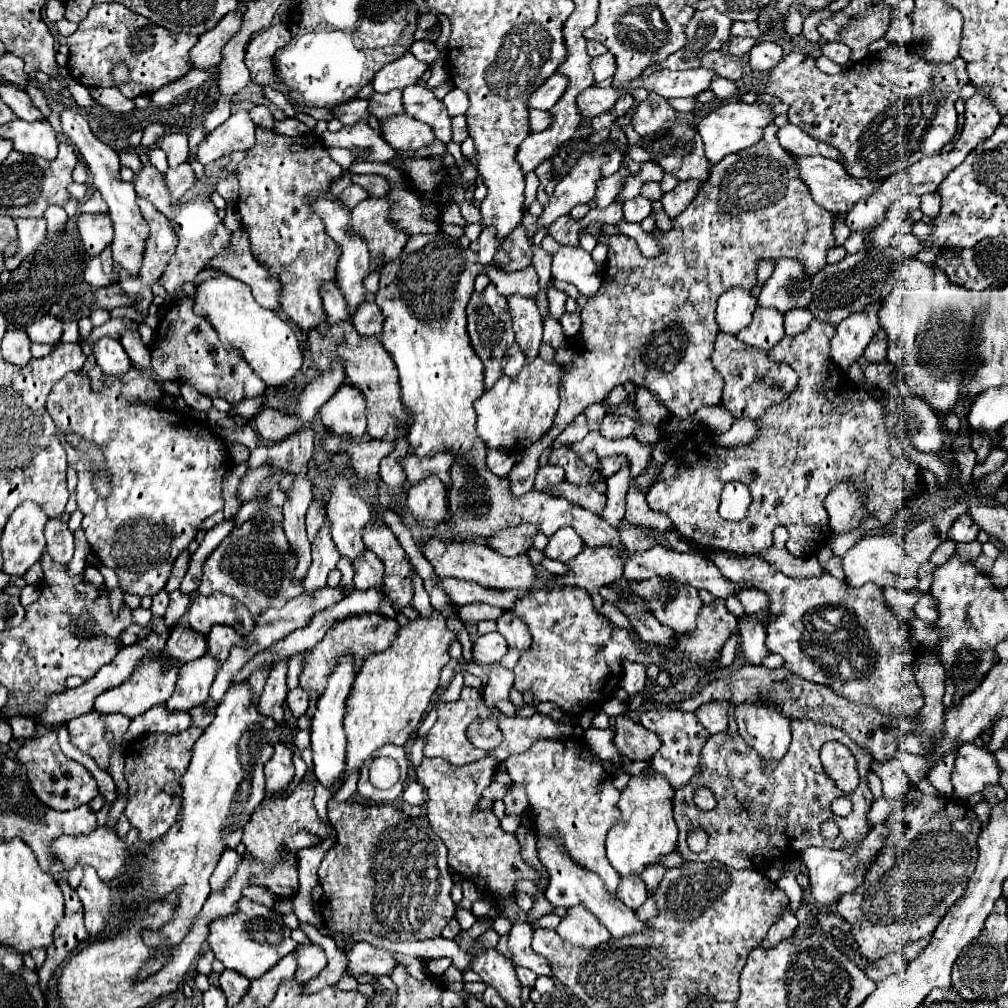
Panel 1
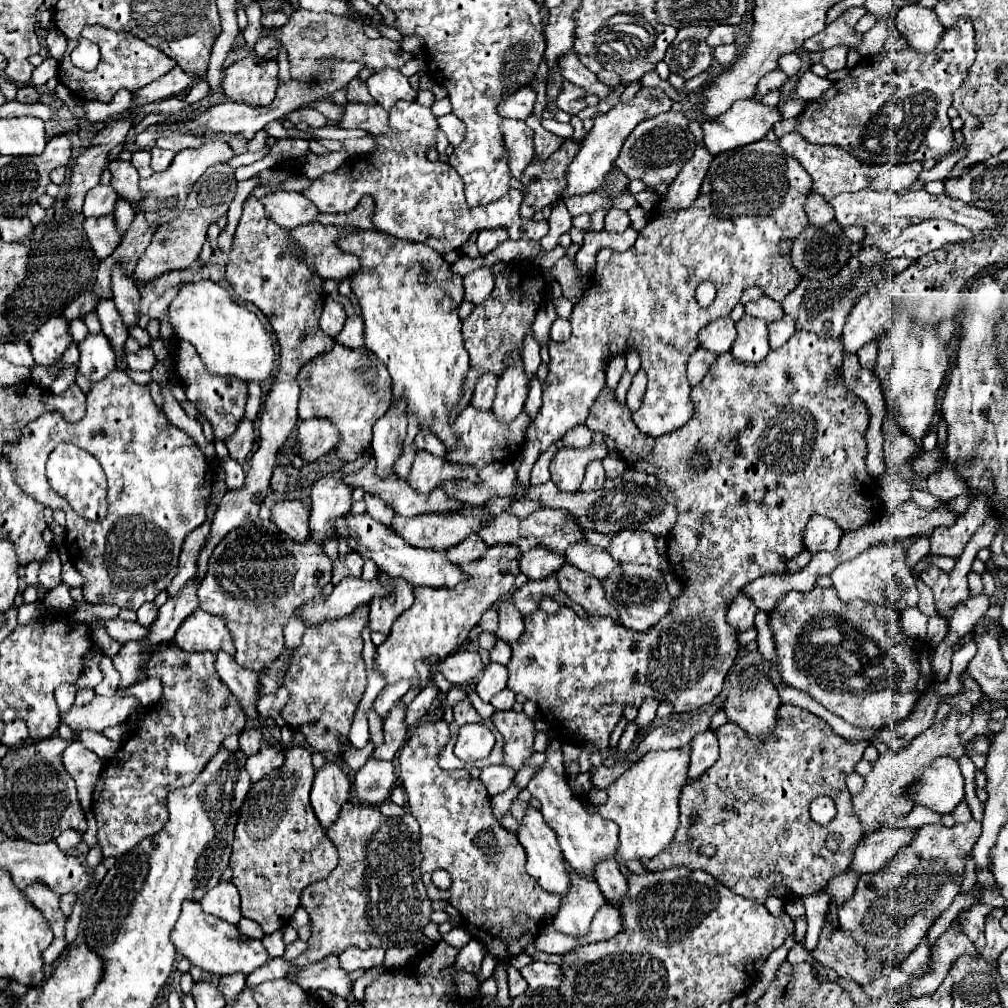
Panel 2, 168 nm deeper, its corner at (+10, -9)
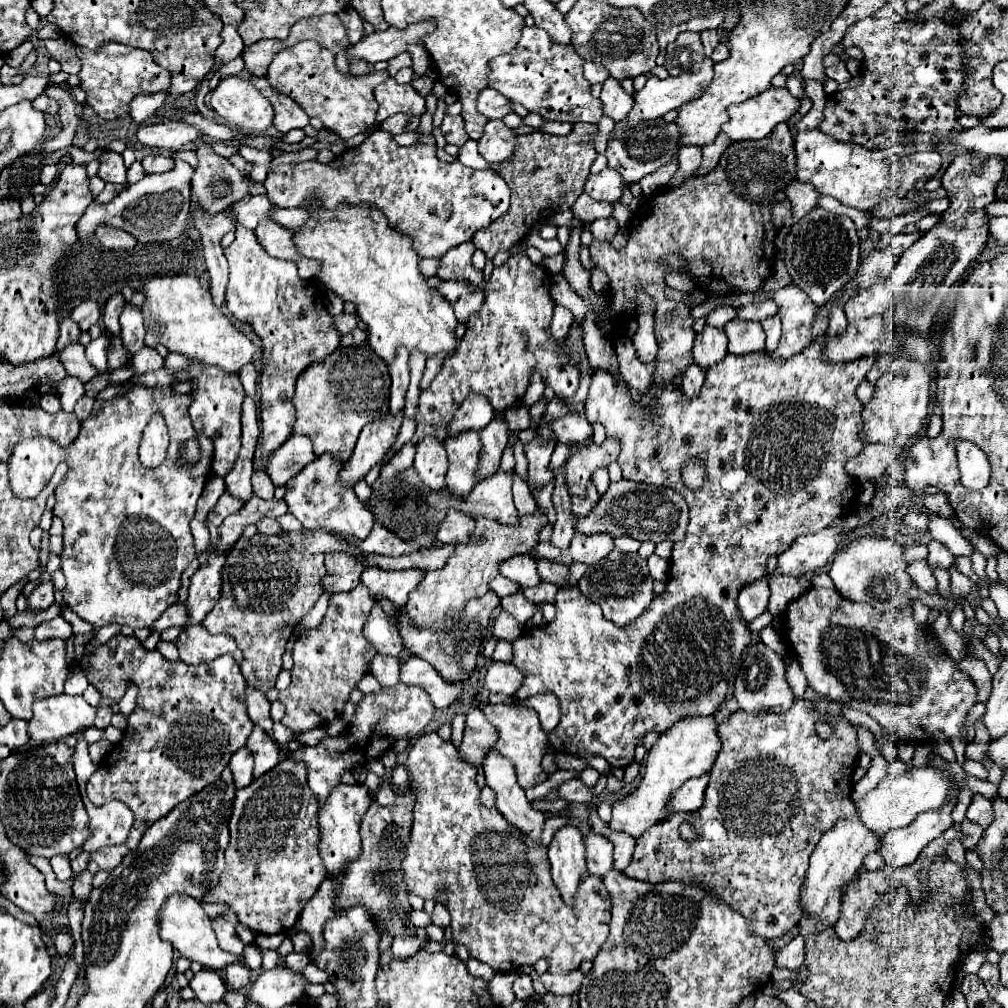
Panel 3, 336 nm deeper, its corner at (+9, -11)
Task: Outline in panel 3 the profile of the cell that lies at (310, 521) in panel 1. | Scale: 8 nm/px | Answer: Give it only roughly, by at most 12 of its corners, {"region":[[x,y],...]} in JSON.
{"region":[[275,519],[257,521],[257,533],[277,535],[281,527]]}

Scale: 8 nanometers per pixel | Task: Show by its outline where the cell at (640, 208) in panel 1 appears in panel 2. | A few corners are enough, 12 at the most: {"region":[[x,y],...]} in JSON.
{"region":[[610,209],[606,231],[626,231],[630,217],[626,211]]}

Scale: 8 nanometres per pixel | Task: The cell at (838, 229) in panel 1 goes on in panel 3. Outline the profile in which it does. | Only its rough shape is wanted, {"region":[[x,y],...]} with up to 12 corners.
{"region":[[793,179],[785,193],[795,221],[817,207],[817,189]]}

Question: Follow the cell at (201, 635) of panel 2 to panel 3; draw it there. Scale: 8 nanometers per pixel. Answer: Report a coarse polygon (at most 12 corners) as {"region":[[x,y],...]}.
{"region":[[203,625],[179,635],[179,659],[187,665],[213,661],[225,653],[237,663],[241,649],[225,633]]}

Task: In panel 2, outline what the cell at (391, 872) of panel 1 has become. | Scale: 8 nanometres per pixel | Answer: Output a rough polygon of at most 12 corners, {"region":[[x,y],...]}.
{"region":[[348,801],[308,885],[312,937],[250,987],[352,945],[416,947],[434,909],[418,821]]}

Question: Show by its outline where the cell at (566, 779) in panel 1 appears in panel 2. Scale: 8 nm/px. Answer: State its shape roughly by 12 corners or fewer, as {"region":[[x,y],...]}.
{"region":[[561,742],[528,791],[556,831],[566,863],[594,881],[618,849],[618,825],[570,789]]}

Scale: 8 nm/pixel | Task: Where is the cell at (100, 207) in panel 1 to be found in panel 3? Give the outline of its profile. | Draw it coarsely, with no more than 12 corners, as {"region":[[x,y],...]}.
{"region":[[105,183],[103,193],[97,197],[99,203],[111,201],[125,185]]}

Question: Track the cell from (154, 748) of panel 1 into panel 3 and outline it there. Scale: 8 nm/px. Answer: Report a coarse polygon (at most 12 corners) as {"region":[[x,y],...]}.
{"region":[[137,637],[89,651],[89,683],[139,689],[123,739],[87,783],[149,825],[219,781],[253,723],[229,655],[169,663]]}

